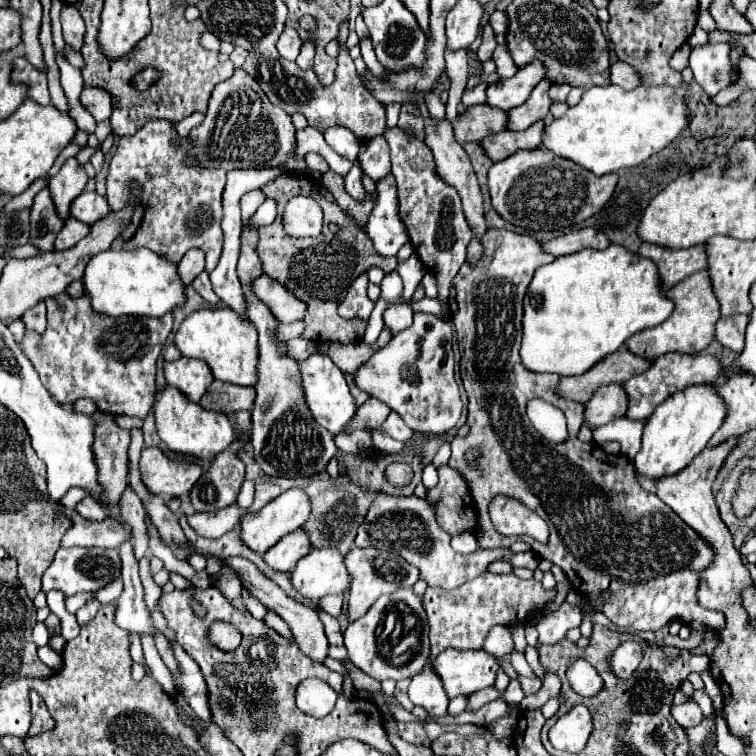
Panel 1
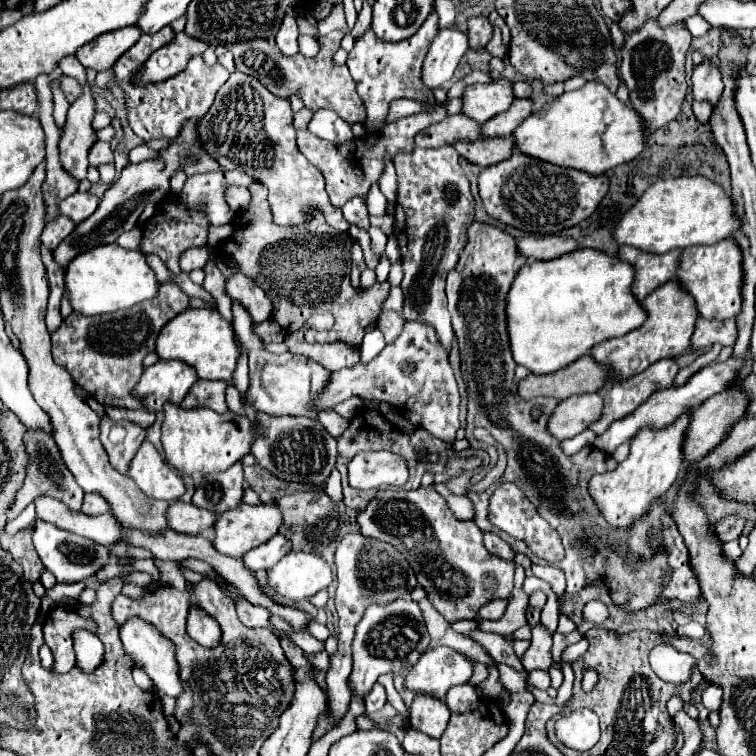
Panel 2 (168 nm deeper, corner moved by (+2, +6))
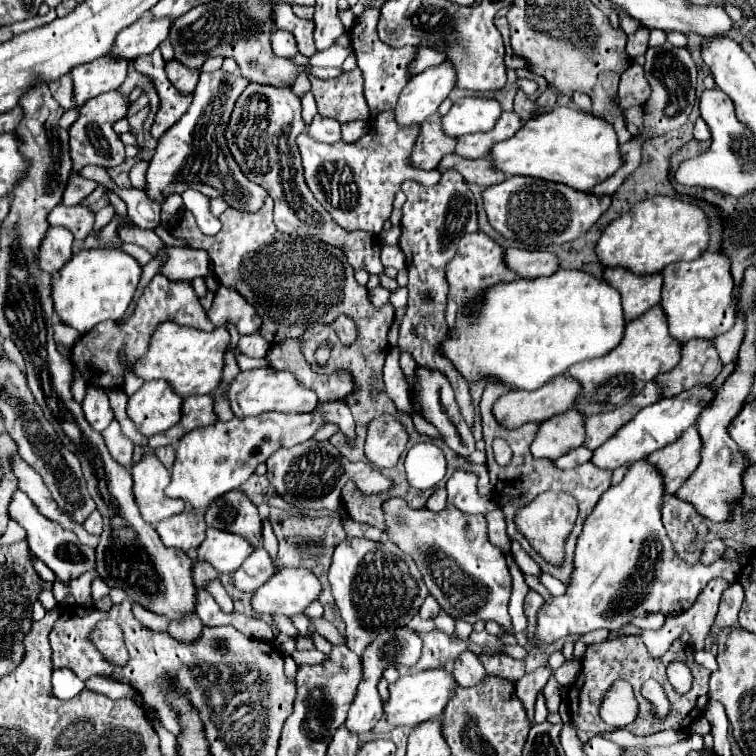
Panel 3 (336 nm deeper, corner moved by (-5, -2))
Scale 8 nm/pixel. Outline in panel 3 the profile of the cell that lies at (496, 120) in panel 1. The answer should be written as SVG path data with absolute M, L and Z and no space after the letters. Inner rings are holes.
M430 116L422 122L422 132L414 146L414 166L424 170L434 170L444 154L452 154L456 148L456 138L442 132L438 116Z

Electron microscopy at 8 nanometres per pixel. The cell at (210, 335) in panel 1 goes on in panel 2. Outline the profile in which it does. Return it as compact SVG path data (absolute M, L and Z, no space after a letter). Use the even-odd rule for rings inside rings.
M199 308L199 310L185 310L173 320L169 320L155 344L155 354L161 360L181 360L195 368L197 378L201 380L225 380L233 378L233 370L239 358L239 350L235 346L235 332L231 322L227 322L217 310L213 308Z

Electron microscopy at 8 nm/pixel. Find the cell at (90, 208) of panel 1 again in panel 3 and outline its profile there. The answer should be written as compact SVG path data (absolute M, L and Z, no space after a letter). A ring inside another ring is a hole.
M58 204L50 212L48 220L50 220L52 226L64 226L64 228L68 228L74 234L76 242L82 242L94 230L94 216L96 214L90 208L82 206L82 204L78 204L78 206Z

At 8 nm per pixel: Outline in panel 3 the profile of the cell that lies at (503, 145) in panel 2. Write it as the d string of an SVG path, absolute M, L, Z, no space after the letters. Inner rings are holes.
M448 154L448 156L442 158L438 170L442 170L442 168L456 168L458 172L462 172L462 176L464 176L466 182L478 184L478 186L484 186L484 188L492 186L492 184L500 184L506 178L486 158L482 158L482 160L470 160L470 158L462 158L458 154Z

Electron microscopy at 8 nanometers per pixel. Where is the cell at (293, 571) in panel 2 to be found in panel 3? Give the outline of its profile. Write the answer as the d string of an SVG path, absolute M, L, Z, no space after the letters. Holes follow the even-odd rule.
M280 568L258 592L252 606L258 614L302 614L308 604L318 600L322 582L308 568Z

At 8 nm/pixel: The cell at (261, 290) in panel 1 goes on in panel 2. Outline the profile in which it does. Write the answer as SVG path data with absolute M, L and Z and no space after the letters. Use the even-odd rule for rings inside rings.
M235 272L235 276L227 278L225 292L233 302L243 304L243 308L249 312L253 324L269 320L269 316L273 312L271 300L265 296L265 292L253 280Z

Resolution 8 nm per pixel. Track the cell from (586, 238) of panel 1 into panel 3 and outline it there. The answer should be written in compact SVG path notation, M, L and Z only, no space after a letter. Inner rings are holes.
M508 248L504 262L522 278L550 276L560 268L560 258L554 252L541 250Z

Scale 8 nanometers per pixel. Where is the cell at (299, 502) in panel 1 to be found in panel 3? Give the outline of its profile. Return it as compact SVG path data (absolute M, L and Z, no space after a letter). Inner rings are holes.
M208 528L206 540L196 550L198 558L208 560L222 574L232 574L252 552L254 546L244 536L218 528Z

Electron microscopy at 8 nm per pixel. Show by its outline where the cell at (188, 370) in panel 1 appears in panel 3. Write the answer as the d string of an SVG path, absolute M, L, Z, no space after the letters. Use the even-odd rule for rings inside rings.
M150 380L130 396L128 416L144 436L152 436L178 424L182 400L166 380Z

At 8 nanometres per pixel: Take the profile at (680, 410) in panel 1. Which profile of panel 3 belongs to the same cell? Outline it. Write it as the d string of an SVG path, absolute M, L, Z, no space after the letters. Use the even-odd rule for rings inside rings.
M646 458L634 462L628 468L624 480L610 486L600 496L594 512L584 522L582 534L578 536L576 550L574 550L574 572L572 572L572 580L566 594L546 600L542 610L538 612L538 630L534 636L534 646L538 642L554 642L568 634L584 634L598 628L616 630L628 624L632 616L642 616L646 612L668 614L670 610L688 610L694 604L700 590L712 578L724 578L726 582L734 582L740 576L742 568L734 560L720 558L710 566L704 566L704 564L688 566L680 562L664 532L662 512L660 512L662 502L664 502L662 474Z

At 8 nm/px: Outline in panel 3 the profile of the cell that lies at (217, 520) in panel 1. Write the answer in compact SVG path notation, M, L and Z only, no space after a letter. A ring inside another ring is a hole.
M184 510L176 516L170 516L158 522L156 532L160 534L162 542L172 548L182 548L184 552L192 554L206 536L206 520L202 510Z

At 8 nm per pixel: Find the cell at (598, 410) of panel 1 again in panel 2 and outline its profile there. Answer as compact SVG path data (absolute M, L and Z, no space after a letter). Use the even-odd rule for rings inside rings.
M599 392L571 396L559 402L547 420L547 432L559 442L577 436L589 424L599 420L603 410L603 396Z

